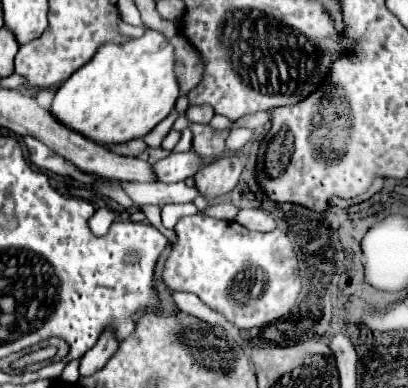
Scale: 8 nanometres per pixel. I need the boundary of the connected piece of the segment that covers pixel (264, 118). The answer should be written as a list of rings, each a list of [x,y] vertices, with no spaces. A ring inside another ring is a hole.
[[[259,112],[253,116],[245,116],[239,122],[235,122],[235,126],[245,126],[245,128],[259,128],[271,122],[271,112]]]

